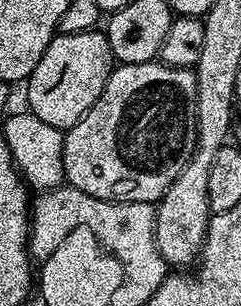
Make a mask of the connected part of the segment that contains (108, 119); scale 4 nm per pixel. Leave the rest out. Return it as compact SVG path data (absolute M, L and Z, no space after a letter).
M148 60L145 64L122 64L117 63L113 67L112 73L108 76L106 86L102 90L102 94L98 98L98 102L94 102L94 106L90 106L90 110L75 124L73 128L64 132L64 149L62 150L62 162L64 163L64 179L69 185L78 190L82 190L86 194L90 194L99 200L112 200L116 204L129 204L130 202L142 202L143 204L155 205L166 194L166 190L170 190L170 186L176 181L178 176L182 174L184 167L190 162L194 150L196 149L196 103L198 102L198 82L196 81L196 73L191 68L175 68L163 62L156 60Z

